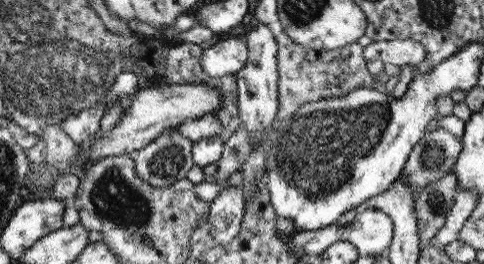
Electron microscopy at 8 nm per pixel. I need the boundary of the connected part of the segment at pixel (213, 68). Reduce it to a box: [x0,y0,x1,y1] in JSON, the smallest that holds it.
[199,37,248,78]

